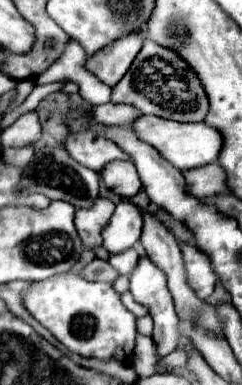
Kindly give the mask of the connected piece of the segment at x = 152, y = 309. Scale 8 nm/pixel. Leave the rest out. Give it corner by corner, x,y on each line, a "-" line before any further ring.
141,256
139,262
137,262
137,266
133,268
129,280
131,280
131,294
133,294
133,298
135,298
139,304
149,306
149,314
151,314
151,318
153,318
153,322
155,322
153,340
155,340
155,344
157,344
157,356
163,358
163,356
171,354
171,352
177,348
177,344
179,344
179,330
177,330
179,318
177,318
177,314
175,314
173,300
171,300
171,294
169,294
169,290
167,290
165,272
159,270
147,256

